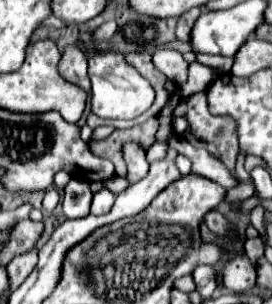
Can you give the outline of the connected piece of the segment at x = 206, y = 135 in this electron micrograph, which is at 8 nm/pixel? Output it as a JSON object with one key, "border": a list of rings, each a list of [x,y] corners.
{"border":[[[196,92],[196,94],[192,94],[192,96],[182,98],[180,104],[176,106],[172,118],[174,118],[172,128],[174,128],[174,132],[176,132],[178,136],[182,136],[182,130],[184,130],[184,128],[182,128],[182,120],[186,118],[186,120],[188,120],[188,132],[186,132],[186,136],[192,134],[198,142],[208,144],[212,158],[220,160],[220,162],[230,170],[230,174],[234,176],[234,180],[238,180],[234,166],[236,166],[236,154],[238,154],[240,146],[238,146],[238,136],[236,136],[236,130],[234,130],[234,120],[232,120],[232,118],[218,118],[218,116],[212,116],[210,110],[208,110],[206,92]]]}

